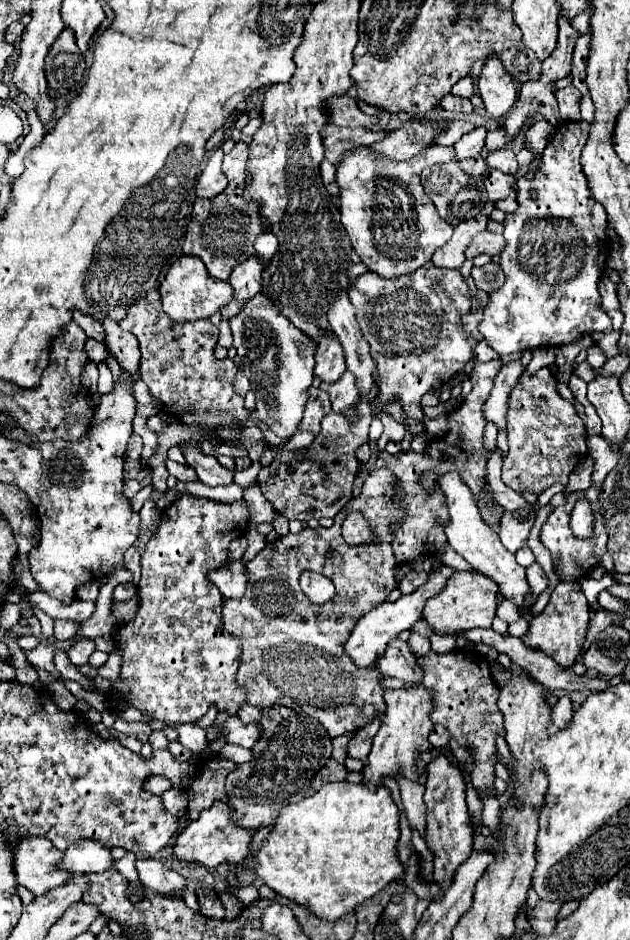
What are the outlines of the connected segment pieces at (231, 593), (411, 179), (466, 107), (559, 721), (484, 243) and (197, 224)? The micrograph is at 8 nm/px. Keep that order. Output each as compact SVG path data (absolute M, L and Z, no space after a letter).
M234 561L230 565L222 565L220 569L214 569L212 573L208 573L208 579L220 589L224 599L242 597L246 589L244 561Z
M434 145L402 163L388 161L370 147L358 147L344 153L344 159L336 171L342 203L342 225L356 255L368 271L380 277L412 273L428 263L438 247L448 243L454 227L438 215L420 185L422 169L444 161L457 161L454 146Z
M454 95L444 97L440 107L446 109L446 111L452 111L452 113L458 113L458 115L472 115L474 113L474 107L472 107L472 103L468 99L454 97Z
M560 697L556 707L552 709L552 723L562 729L564 725L568 725L568 721L572 719L574 711L572 711L572 705L570 705L570 699L568 697Z
M482 231L474 237L474 241L468 245L466 249L466 257L474 259L480 253L486 255L500 255L500 249L504 249L504 237L490 233L490 231Z
M238 141L234 149L224 155L222 171L226 173L228 187L224 193L220 193L214 199L196 199L192 219L188 223L186 239L184 239L184 253L196 255L204 261L208 273L214 279L228 281L232 269L246 261L248 257L258 257L264 269L268 267L268 261L262 259L254 249L254 239L260 233L266 233L268 225L260 217L260 201L248 201L244 197L244 185L246 185L246 159L248 159L248 145Z

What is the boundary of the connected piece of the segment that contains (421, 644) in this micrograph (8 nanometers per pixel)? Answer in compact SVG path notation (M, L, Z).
M412 633L412 635L410 635L408 645L410 645L410 649L412 649L412 653L414 653L416 657L422 657L422 655L430 653L430 641L428 641L426 637L418 635L418 633Z

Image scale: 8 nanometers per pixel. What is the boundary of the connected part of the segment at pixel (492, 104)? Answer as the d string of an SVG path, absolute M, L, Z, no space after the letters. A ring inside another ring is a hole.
M496 55L486 61L478 79L478 89L486 115L492 119L504 117L516 103L516 83L500 61L496 61Z

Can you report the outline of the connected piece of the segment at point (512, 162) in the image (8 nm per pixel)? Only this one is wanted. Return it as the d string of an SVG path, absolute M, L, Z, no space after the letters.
M502 147L498 151L492 151L486 157L486 163L494 169L500 169L506 175L516 175L518 173L518 161L516 161L516 153L510 147Z

